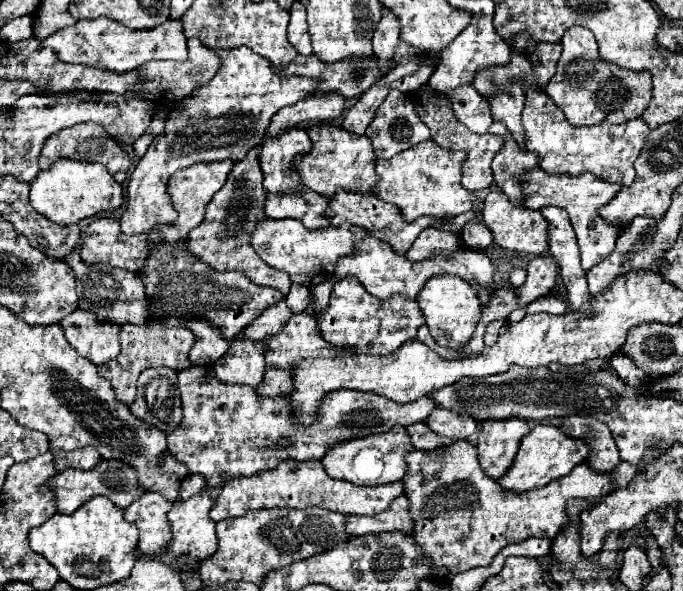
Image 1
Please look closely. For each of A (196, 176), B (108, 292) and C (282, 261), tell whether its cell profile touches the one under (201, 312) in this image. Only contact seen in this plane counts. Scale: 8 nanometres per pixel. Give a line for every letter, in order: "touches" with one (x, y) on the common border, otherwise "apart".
A: touches (174, 243)
B: touches (146, 296)
C: apart

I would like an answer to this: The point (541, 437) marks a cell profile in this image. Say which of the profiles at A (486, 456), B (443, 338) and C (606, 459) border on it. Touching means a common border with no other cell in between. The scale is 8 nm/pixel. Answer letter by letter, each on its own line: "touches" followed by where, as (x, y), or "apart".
A: touches (515, 454)
B: apart
C: touches (576, 438)

